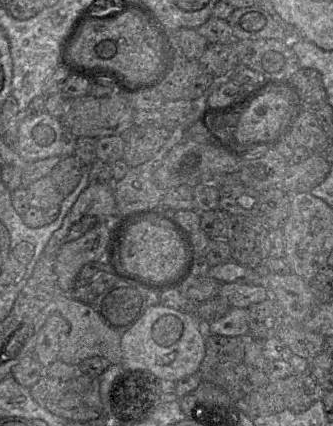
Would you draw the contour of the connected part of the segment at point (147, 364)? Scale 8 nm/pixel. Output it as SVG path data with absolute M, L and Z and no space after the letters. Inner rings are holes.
M161 304L150 306L142 317L122 334L125 369L151 372L160 379L178 381L199 371L206 355L209 321L201 321L194 310L179 310Z

